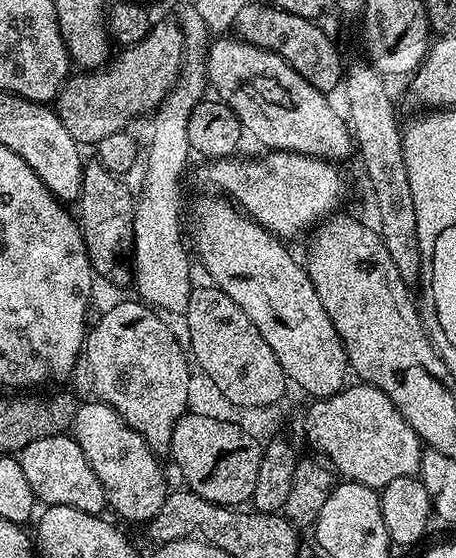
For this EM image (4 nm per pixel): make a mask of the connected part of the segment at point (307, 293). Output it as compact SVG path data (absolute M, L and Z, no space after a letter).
M211 195L196 205L192 213L192 241L196 244L196 253L204 264L206 272L212 276L211 284L221 289L258 327L262 339L270 343L270 351L284 368L285 378L292 381L300 389L305 389L312 399L327 399L335 396L345 388L344 376L349 376L350 366L338 331L334 331L334 323L330 323L330 315L326 315L326 307L318 299L318 291L314 291L314 283L308 278L307 268L300 265L288 254L283 240L275 233L253 221L247 213L241 211L231 200Z

